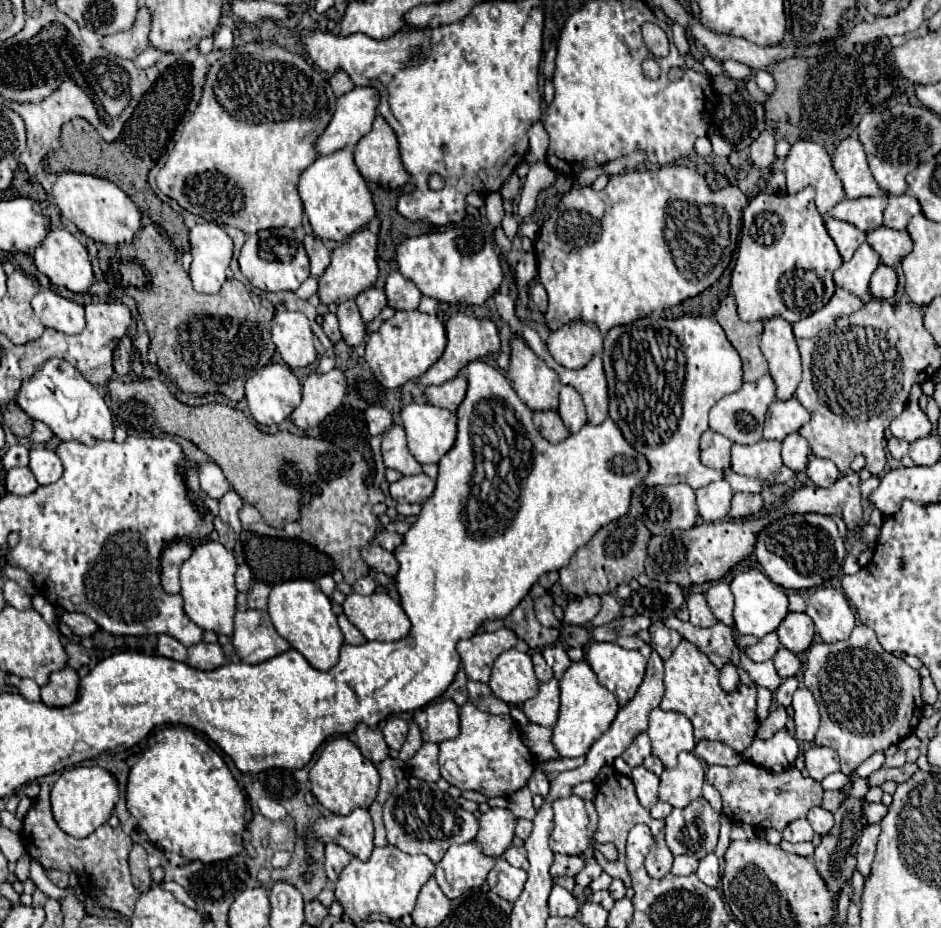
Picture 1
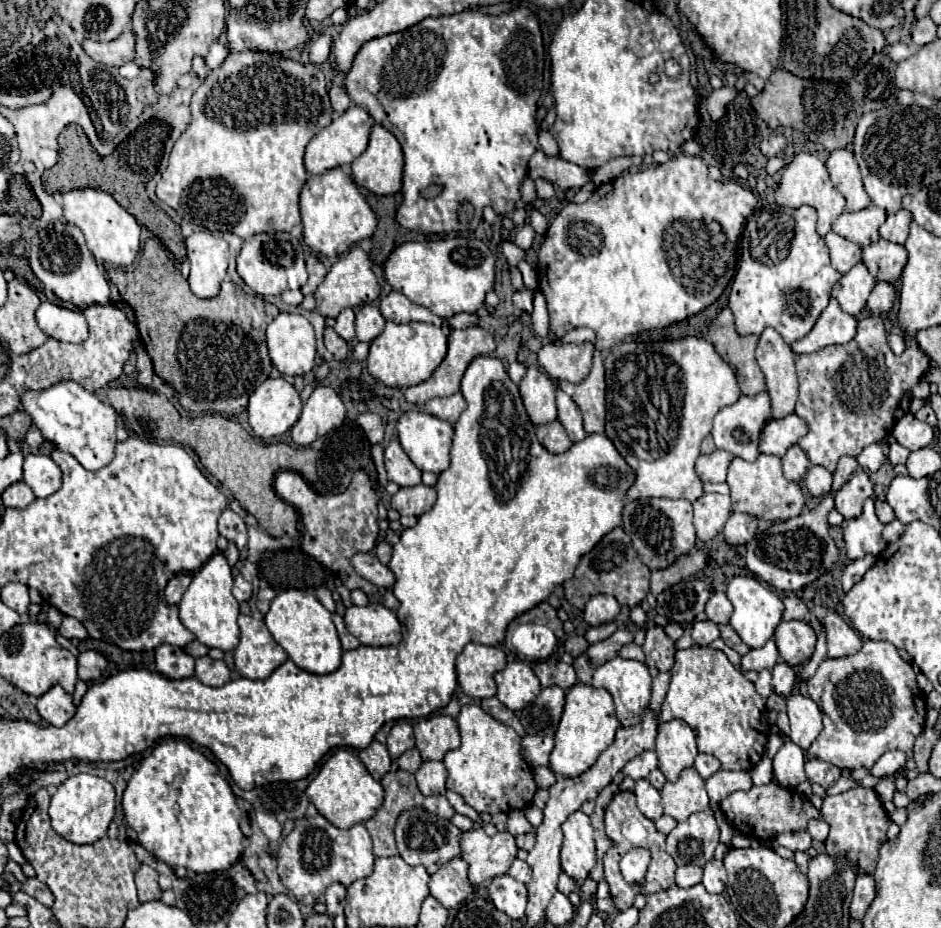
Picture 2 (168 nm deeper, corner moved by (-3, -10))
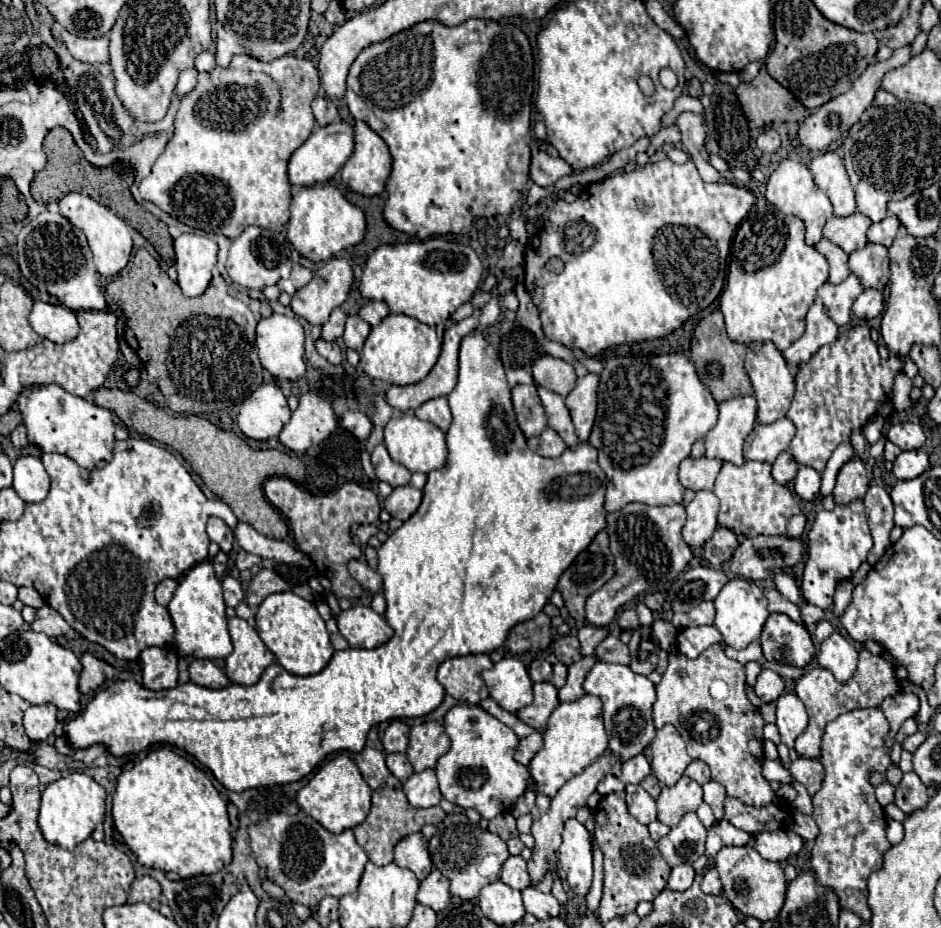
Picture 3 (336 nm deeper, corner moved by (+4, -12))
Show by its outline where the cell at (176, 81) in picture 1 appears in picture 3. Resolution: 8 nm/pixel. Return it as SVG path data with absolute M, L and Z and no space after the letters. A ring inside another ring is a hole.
M55 127L47 133L45 141L43 141L43 151L47 155L47 165L43 171L39 171L33 181L31 181L31 195L33 199L39 203L51 203L51 201L59 201L63 199L67 193L83 193L93 197L95 201L99 201L101 205L109 207L117 217L125 219L135 231L139 231L153 247L155 251L161 255L161 259L167 265L175 263L175 251L173 251L173 239L167 231L167 225L163 221L159 221L155 215L151 215L147 209L143 209L129 193L129 187L133 183L131 171L127 169L127 165L113 165L109 169L95 169L91 165L87 165L87 159L83 157L81 149L75 145L71 133L67 129Z

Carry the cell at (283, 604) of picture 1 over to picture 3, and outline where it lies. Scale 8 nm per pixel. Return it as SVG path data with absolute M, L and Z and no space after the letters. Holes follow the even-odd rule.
M273 593L269 595L255 615L257 633L267 649L275 655L279 665L293 675L313 675L319 673L335 653L329 633L325 629L325 621L319 617L317 607L311 601L295 593Z

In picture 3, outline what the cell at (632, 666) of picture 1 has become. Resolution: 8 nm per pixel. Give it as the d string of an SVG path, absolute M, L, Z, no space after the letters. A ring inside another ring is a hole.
M597 661L591 671L585 677L583 683L585 693L597 695L603 701L603 719L605 719L605 731L609 735L609 747L607 751L617 755L617 761L611 769L613 775L621 775L621 765L635 755L643 753L645 747L649 747L655 739L655 725L651 707L655 703L655 685L643 677L633 673L627 665L613 665Z

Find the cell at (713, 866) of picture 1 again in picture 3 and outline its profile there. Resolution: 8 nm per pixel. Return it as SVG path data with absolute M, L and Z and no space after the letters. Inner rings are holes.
M711 869L711 871L703 877L701 889L703 889L703 893L709 893L709 895L719 895L719 893L721 893L721 879L719 879L719 873L717 873L715 869Z

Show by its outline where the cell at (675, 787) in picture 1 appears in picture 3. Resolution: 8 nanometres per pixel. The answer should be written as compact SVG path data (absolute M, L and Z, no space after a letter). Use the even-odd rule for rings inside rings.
M683 775L673 787L661 789L661 795L657 799L659 811L657 819L667 827L675 827L685 813L695 811L701 803L703 803L701 785Z

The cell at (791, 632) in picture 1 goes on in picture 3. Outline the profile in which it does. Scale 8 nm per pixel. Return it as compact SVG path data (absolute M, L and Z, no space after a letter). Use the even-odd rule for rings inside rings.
M771 613L761 631L763 657L779 659L795 667L805 667L815 657L815 645L809 631L783 613Z

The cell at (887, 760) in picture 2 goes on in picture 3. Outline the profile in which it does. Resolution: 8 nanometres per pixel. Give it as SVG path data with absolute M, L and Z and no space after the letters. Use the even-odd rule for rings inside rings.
M899 691L899 693L883 699L881 709L887 715L887 721L891 723L891 745L893 745L895 731L899 731L901 723L919 711L919 699L913 693Z

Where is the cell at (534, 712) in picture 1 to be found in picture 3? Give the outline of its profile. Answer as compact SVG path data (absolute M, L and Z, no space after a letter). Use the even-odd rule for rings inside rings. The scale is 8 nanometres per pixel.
M535 683L535 685L533 685L533 693L535 693L533 703L527 705L527 707L523 707L523 709L517 713L517 717L519 717L523 723L535 727L537 731L545 731L547 721L549 721L553 709L559 705L557 689L555 689L551 683Z

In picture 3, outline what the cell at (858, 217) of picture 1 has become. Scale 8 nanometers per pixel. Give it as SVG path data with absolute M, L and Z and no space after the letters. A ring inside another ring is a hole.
M853 213L849 217L831 217L823 227L823 237L839 245L845 253L863 249L867 245L867 229L871 225L869 217Z

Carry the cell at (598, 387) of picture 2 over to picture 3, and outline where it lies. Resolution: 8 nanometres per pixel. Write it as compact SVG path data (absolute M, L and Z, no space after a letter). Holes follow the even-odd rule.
M589 373L577 379L575 389L567 395L567 409L571 411L571 419L573 419L579 441L587 441L595 421L597 385L599 385L599 375Z

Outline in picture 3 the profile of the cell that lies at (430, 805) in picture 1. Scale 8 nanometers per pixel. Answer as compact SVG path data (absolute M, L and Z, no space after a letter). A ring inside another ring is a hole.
M413 833L411 837L405 837L403 841L397 843L393 863L399 867L405 867L405 869L411 869L419 881L431 873L431 869L433 869L431 857L427 853L421 833Z

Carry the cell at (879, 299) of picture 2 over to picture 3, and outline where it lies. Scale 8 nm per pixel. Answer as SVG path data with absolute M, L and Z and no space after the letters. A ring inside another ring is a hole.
M863 289L853 303L853 315L857 319L873 319L883 311L883 293L877 289Z

